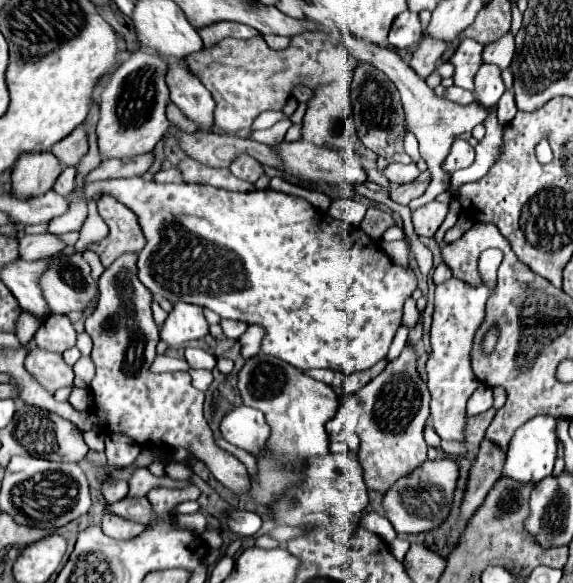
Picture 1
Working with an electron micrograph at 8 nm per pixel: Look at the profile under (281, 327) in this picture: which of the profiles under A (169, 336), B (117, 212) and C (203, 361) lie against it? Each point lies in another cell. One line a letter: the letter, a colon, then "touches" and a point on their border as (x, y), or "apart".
A: touches (189, 302)
B: touches (133, 214)
C: apart

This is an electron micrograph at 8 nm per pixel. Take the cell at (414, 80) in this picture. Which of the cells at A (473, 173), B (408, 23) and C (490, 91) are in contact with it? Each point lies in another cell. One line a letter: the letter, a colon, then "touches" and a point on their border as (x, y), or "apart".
A: touches (450, 183)
B: touches (393, 48)
C: touches (483, 105)

